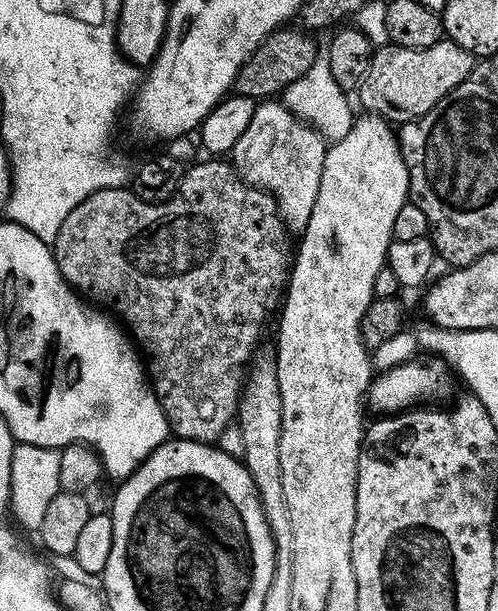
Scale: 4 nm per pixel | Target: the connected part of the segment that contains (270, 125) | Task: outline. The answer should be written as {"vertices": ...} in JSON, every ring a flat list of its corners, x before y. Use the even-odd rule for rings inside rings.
{"vertices":[[265,100,254,105,251,124,243,131,243,136,235,144,231,152,231,165,238,176,248,186,265,190,277,202,277,211,285,222,285,229,290,235,300,235,307,228,307,220,311,220,311,208,315,208,315,196,319,196,319,176,323,176,323,160,327,143,318,130,308,122,294,116,284,101]]}

